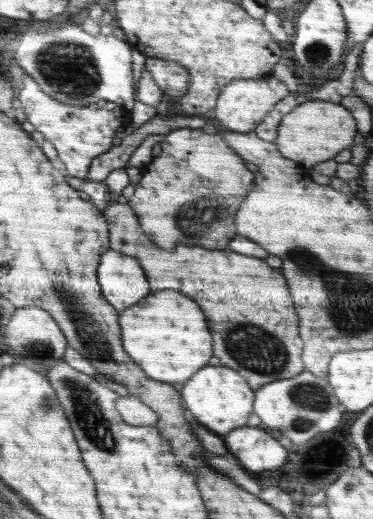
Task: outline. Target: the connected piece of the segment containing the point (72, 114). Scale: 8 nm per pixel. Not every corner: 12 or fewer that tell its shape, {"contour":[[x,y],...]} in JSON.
{"contour":[[26,72],[17,105],[50,141],[68,175],[94,157],[126,123],[118,102],[67,104]]}

